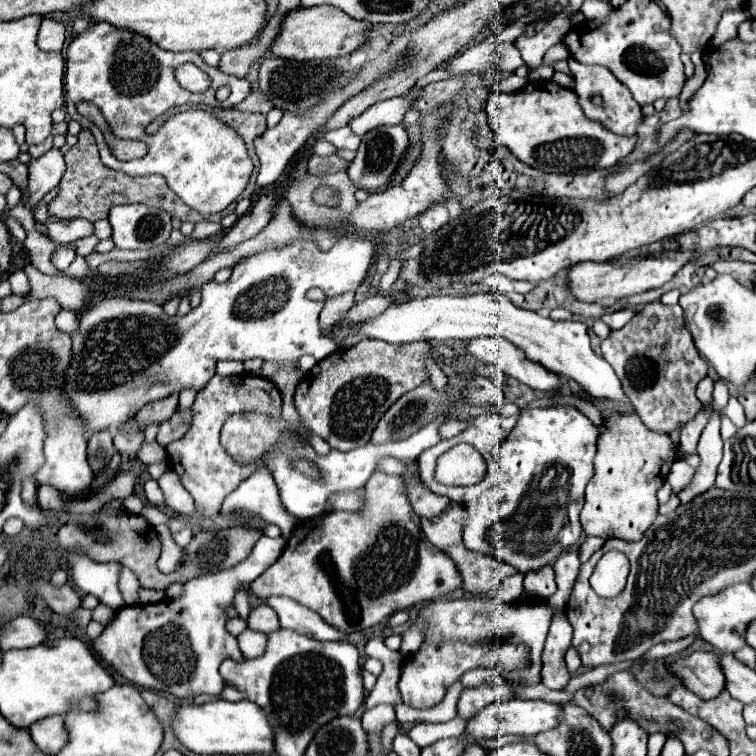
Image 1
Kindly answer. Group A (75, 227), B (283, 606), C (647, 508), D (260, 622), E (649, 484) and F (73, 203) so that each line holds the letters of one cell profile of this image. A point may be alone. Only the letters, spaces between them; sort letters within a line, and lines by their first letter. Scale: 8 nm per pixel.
A
B
C E
D
F

